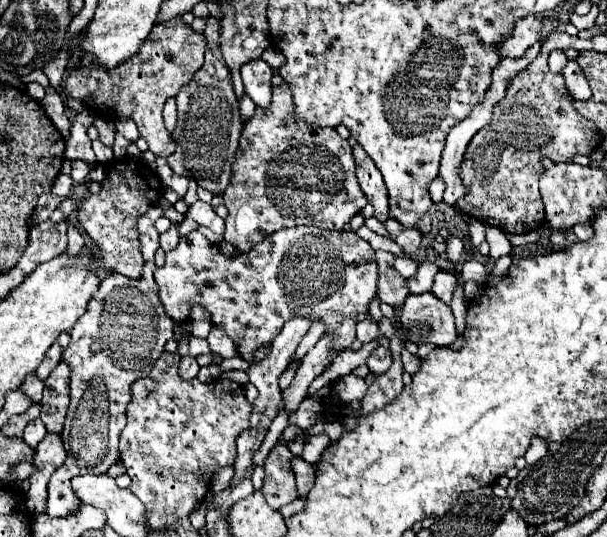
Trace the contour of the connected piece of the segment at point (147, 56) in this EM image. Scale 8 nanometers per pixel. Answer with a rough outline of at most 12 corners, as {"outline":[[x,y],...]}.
{"outline":[[179,17],[114,69],[83,57],[65,95],[127,117],[149,151],[175,140],[163,105],[203,65],[205,37]]}

